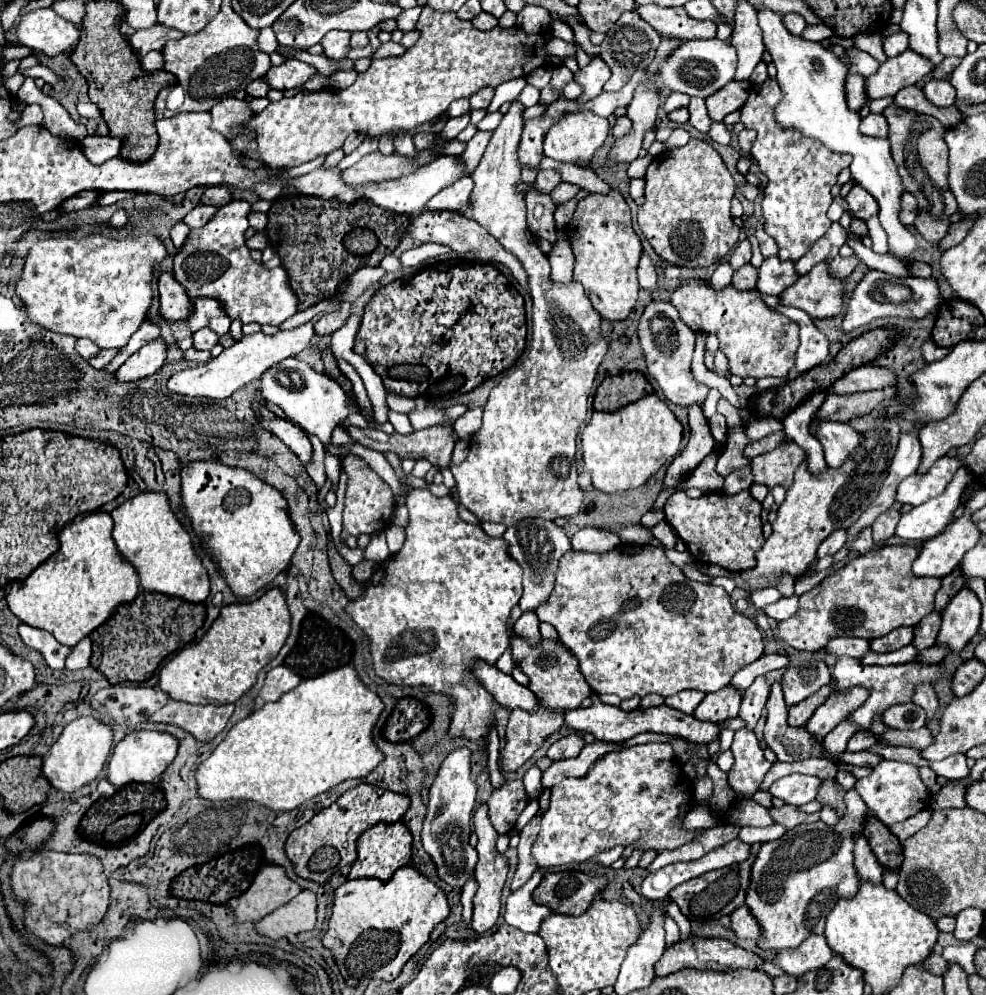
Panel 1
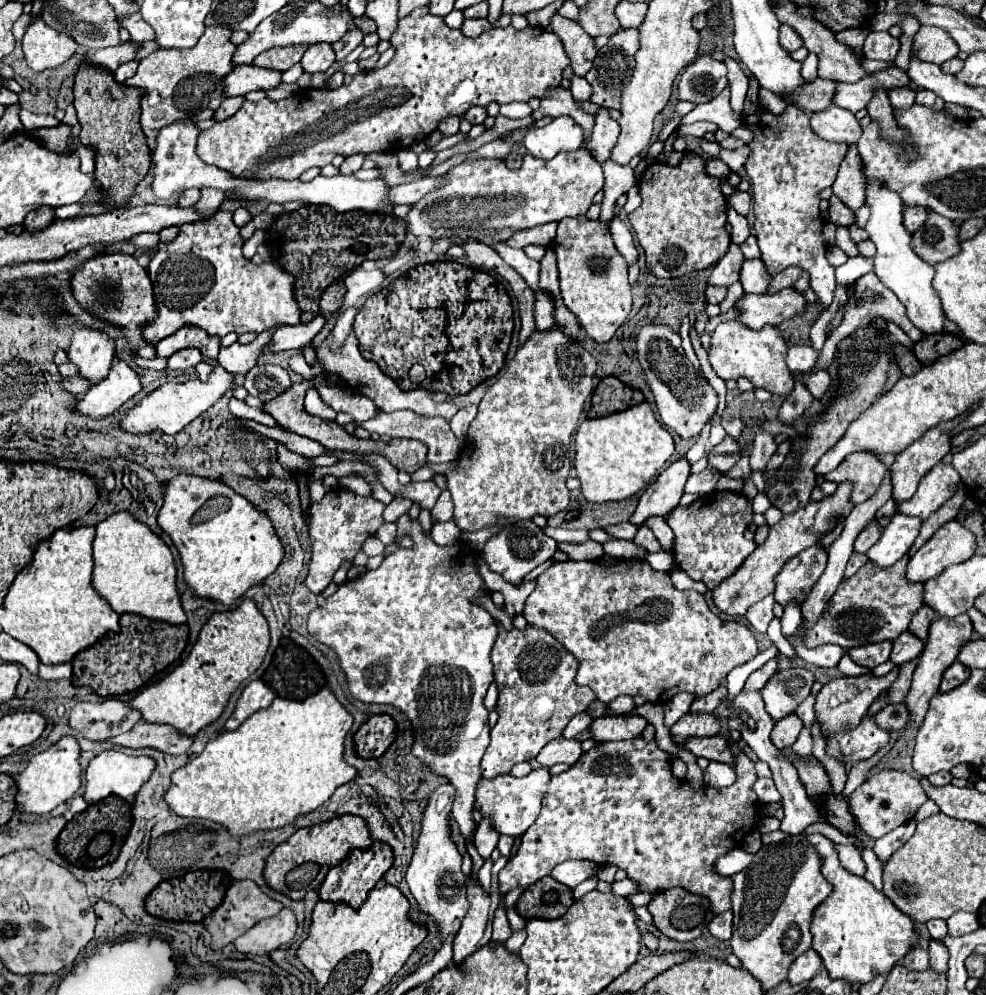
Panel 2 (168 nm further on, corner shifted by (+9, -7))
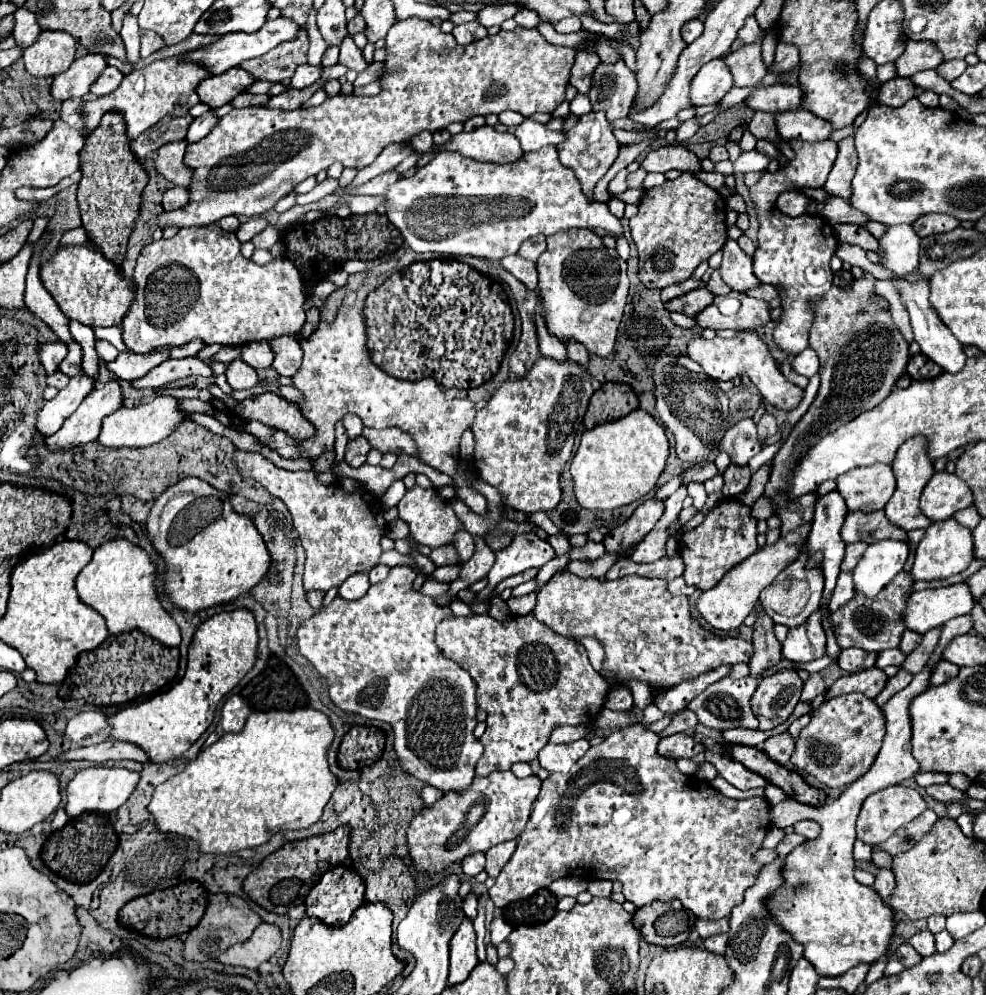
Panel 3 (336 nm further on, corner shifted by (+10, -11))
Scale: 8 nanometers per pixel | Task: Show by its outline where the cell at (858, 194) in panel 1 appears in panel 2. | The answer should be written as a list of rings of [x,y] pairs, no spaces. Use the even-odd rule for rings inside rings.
[[[850,145],[844,161],[840,163],[832,191],[852,211],[856,211],[864,205],[866,187],[864,187],[864,173],[862,173],[862,167],[860,167],[860,155],[856,151],[856,145]]]

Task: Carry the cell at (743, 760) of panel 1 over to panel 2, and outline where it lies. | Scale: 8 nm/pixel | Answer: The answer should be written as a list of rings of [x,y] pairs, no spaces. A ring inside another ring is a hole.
[[[638,735],[624,741],[594,745],[590,751],[582,753],[578,763],[574,763],[568,771],[550,779],[538,819],[522,835],[516,855],[508,859],[506,867],[498,873],[500,893],[506,895],[516,887],[530,887],[538,879],[550,875],[558,863],[568,859],[586,859],[594,861],[596,865],[616,865],[618,869],[626,871],[628,879],[638,885],[638,891],[658,893],[672,887],[682,887],[694,895],[706,897],[714,915],[730,911],[732,879],[718,875],[714,871],[714,863],[718,857],[740,847],[744,837],[758,827],[760,809],[760,803],[756,807],[756,795],[750,791],[756,779],[754,763],[736,745],[730,745],[730,749],[734,755],[738,755],[738,781],[722,789],[704,785],[696,791],[684,779],[674,777],[672,759],[658,747],[656,741],[644,741],[642,735]]]

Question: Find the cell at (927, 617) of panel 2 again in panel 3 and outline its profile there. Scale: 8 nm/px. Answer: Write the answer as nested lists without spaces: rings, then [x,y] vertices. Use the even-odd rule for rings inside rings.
[[[905,631],[905,633],[903,633],[903,639],[901,639],[899,649],[901,649],[901,651],[905,651],[905,653],[911,653],[911,651],[921,643],[921,639],[923,639],[923,635],[917,635],[915,631]]]

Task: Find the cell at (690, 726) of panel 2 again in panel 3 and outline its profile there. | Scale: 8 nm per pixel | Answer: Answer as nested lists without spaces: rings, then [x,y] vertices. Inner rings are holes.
[[[677,733],[677,735],[669,735],[669,737],[661,739],[657,751],[663,757],[681,759],[681,757],[695,757],[695,755],[703,753],[705,745],[701,741],[697,743],[695,737],[691,737],[687,733]]]

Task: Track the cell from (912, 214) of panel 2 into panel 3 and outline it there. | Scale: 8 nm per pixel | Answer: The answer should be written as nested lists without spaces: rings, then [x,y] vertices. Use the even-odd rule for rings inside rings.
[[[929,213],[929,215],[923,215],[921,219],[917,219],[913,223],[913,229],[919,237],[927,237],[931,233],[945,233],[945,231],[951,231],[959,225],[959,221],[951,215],[939,215],[939,213]]]

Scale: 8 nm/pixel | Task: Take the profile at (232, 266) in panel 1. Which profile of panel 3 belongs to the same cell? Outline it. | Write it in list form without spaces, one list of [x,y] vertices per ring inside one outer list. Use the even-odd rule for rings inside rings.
[[[217,223],[209,227],[179,229],[173,239],[149,243],[133,271],[137,283],[135,299],[123,321],[123,339],[133,353],[149,353],[163,345],[185,345],[191,339],[203,339],[207,345],[245,345],[251,341],[295,335],[305,323],[303,281],[297,267],[283,257],[275,257],[269,267],[259,267],[241,255],[241,243],[235,233],[223,231]]]

